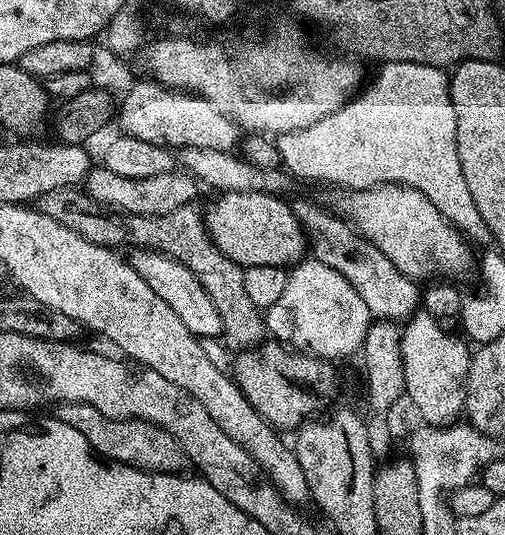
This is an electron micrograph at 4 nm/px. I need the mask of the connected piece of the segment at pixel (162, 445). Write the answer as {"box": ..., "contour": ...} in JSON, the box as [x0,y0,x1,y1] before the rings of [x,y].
{"box":[55,403,190,475],"contour":[[[61,403],[55,408],[55,418],[61,419],[70,429],[78,429],[86,437],[88,446],[105,460],[121,463],[139,471],[155,475],[178,475],[187,472],[190,460],[186,449],[166,429],[145,419],[111,419],[94,405],[85,403]]]}

